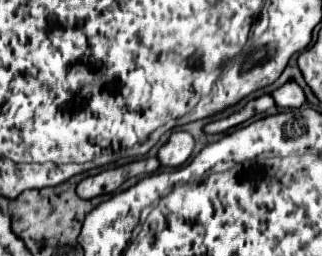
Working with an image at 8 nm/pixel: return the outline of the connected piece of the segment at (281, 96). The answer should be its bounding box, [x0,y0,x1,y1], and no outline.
[271,81,305,109]

